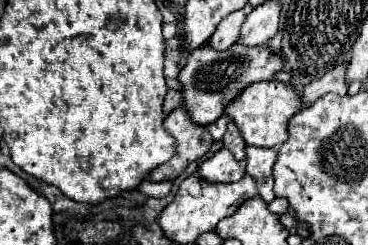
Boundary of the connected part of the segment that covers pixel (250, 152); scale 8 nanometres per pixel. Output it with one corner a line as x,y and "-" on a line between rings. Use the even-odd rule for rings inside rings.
247,146
245,148
245,162
247,162
247,174
253,176
257,180
259,186
259,196
265,202
271,202
273,196
273,160
269,156
257,156
257,154
277,154
275,148
255,148
255,146

